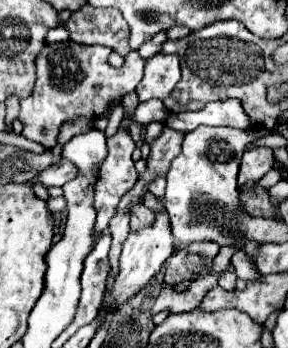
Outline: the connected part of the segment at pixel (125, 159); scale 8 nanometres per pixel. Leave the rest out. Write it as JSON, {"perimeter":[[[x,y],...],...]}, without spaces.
{"perimeter":[[[131,91],[123,97],[123,107],[125,107],[125,115],[123,115],[123,121],[117,129],[115,135],[111,135],[107,139],[107,147],[109,147],[109,155],[101,167],[101,177],[99,177],[99,183],[95,185],[95,209],[97,209],[97,221],[95,221],[95,233],[99,235],[105,227],[109,227],[109,221],[111,217],[115,215],[117,211],[117,203],[121,199],[121,195],[125,195],[137,181],[137,171],[135,171],[135,163],[131,159],[131,153],[135,149],[135,141],[131,139],[131,133],[129,133],[129,127],[133,123],[133,115],[135,115],[135,109],[139,107],[139,99],[137,99],[137,93]]]}

